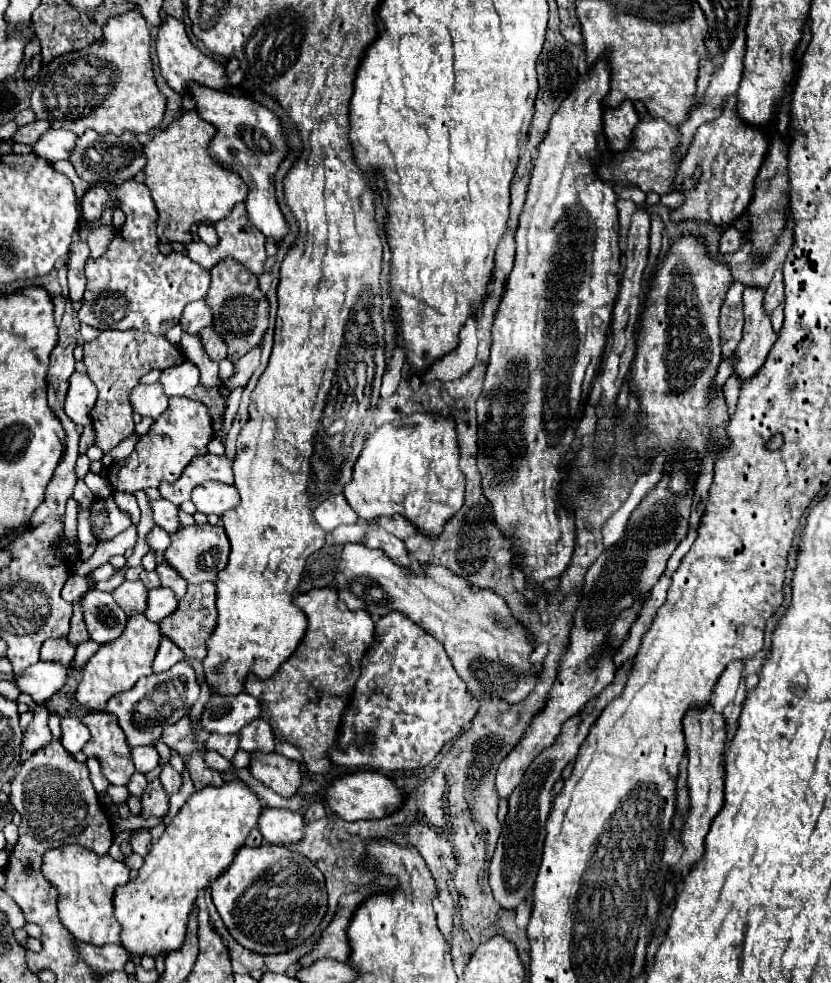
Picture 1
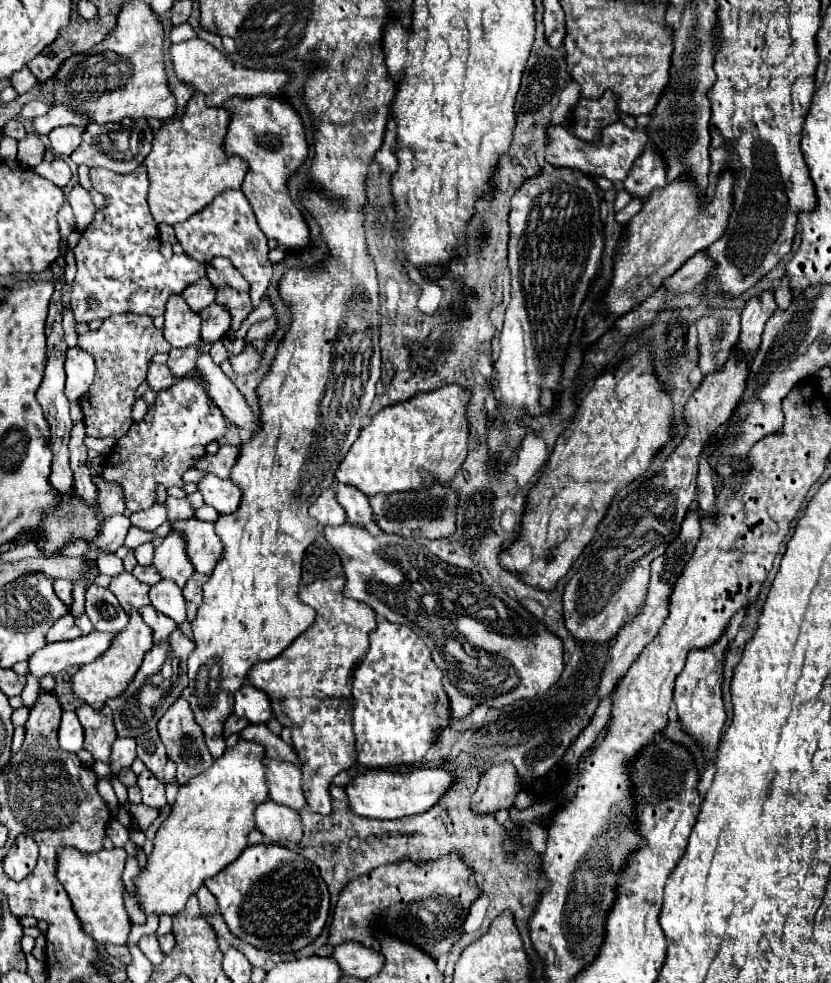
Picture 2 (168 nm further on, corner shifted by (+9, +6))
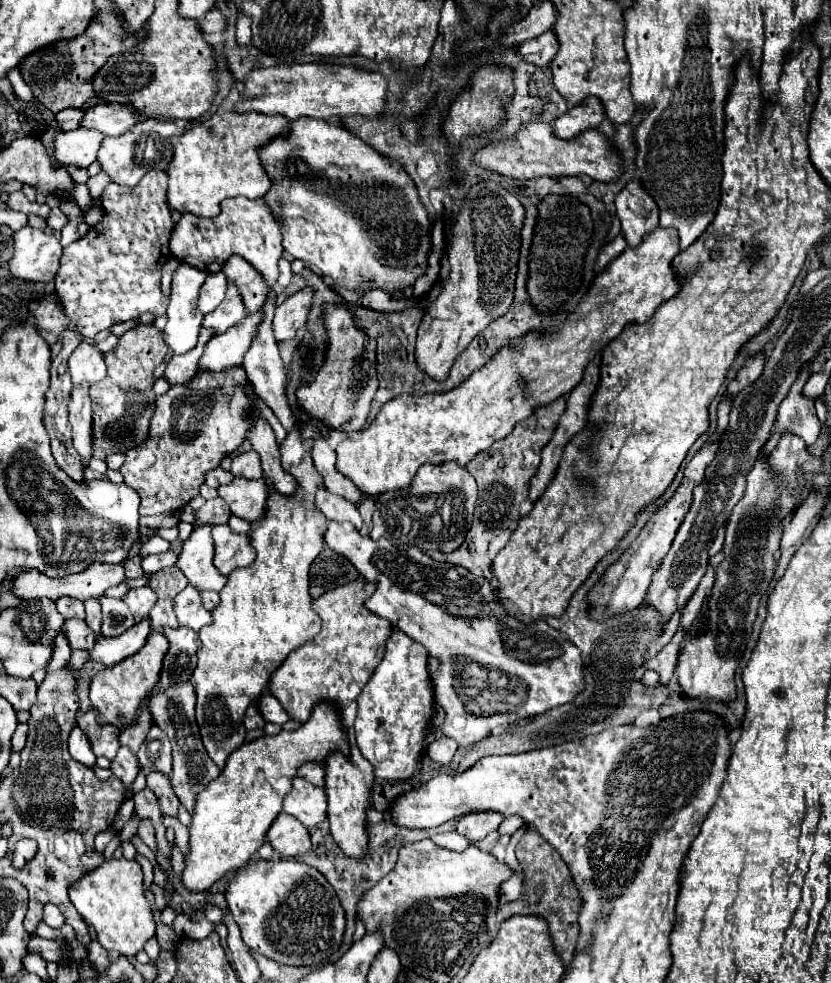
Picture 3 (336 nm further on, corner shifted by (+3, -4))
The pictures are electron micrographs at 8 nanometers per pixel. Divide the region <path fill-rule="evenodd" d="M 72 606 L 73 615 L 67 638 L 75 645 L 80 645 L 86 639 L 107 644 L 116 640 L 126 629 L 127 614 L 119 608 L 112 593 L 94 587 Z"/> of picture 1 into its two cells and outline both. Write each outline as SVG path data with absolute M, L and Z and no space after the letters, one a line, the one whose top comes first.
M94 587L83 595L84 619L90 639L100 644L116 640L128 621L127 614L119 608L112 593Z
M77 600L77 602L72 603L72 606L73 615L71 615L71 626L67 638L69 638L70 642L73 642L75 645L80 645L81 642L90 639L84 619L83 602Z

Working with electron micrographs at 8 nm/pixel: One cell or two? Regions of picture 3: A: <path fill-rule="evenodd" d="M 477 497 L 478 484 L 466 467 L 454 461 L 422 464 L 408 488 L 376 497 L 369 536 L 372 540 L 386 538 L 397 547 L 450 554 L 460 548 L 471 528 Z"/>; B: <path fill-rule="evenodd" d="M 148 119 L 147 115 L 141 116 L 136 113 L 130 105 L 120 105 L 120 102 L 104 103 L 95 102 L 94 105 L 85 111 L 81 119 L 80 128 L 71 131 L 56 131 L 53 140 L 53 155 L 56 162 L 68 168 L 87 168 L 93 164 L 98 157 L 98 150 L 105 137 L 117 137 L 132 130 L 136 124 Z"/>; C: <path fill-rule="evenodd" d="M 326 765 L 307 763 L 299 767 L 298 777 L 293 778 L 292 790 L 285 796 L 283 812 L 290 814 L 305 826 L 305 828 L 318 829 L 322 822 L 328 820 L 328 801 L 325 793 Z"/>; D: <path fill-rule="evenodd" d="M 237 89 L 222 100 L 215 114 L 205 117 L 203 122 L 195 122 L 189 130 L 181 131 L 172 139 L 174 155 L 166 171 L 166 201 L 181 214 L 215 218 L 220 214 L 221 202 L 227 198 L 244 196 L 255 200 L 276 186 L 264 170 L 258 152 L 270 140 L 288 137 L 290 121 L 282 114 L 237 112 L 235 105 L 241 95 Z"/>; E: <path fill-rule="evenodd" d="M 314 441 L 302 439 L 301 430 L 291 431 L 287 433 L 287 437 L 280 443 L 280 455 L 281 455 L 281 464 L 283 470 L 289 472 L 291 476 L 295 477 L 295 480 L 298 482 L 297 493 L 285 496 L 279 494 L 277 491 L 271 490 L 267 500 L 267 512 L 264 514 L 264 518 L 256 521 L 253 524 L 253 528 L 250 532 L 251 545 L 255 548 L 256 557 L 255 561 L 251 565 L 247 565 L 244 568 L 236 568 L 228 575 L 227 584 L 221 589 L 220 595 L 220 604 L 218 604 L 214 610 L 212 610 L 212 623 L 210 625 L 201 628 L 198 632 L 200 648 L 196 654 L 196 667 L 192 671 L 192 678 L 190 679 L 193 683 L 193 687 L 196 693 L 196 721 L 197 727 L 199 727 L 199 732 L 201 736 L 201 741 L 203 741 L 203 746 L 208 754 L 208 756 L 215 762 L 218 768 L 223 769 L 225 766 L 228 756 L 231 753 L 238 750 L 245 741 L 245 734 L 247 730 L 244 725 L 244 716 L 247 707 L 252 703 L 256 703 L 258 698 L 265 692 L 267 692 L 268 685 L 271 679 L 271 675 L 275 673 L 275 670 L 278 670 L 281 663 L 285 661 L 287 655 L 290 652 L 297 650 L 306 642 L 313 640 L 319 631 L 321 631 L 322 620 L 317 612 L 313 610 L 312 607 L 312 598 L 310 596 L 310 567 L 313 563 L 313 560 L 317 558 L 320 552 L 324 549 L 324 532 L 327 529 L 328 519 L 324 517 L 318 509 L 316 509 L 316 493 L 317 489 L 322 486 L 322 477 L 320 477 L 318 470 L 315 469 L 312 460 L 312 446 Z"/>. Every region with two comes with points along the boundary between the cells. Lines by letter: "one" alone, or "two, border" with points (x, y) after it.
A: one
B: two, border (80, 127), (96, 129), (105, 136)
C: two, border (298, 777), (300, 776), (307, 782), (323, 788)
D: one
E: one

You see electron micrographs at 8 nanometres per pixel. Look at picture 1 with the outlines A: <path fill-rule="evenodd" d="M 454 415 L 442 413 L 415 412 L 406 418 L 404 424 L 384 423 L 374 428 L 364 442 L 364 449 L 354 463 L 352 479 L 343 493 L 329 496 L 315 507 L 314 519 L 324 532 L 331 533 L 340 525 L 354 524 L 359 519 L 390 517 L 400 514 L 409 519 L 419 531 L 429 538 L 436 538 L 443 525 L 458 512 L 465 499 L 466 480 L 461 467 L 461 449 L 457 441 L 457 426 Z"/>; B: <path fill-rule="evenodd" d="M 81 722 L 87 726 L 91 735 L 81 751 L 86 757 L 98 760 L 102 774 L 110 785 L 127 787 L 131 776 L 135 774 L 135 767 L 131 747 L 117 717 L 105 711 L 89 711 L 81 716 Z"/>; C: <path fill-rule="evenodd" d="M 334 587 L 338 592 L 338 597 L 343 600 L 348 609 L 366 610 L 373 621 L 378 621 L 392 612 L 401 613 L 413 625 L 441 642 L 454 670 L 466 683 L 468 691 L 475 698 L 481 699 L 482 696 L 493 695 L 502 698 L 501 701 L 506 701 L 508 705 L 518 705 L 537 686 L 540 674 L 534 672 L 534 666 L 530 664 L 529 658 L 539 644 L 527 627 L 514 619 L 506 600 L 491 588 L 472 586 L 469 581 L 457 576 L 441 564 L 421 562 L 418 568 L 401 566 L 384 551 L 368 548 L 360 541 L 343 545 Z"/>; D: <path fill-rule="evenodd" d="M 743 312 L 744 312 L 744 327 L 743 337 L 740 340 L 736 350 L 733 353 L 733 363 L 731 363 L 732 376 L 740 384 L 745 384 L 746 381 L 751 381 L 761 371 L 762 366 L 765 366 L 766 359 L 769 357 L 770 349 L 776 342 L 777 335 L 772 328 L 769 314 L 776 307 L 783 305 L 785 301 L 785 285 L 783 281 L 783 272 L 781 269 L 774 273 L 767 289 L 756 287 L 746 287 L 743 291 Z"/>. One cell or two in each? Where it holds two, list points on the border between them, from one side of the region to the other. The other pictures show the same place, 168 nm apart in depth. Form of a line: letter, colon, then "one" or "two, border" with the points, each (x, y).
A: two, border (343, 493), (345, 499), (359, 518)
B: one
C: one
D: two, border (765, 289), (762, 307), (768, 315)

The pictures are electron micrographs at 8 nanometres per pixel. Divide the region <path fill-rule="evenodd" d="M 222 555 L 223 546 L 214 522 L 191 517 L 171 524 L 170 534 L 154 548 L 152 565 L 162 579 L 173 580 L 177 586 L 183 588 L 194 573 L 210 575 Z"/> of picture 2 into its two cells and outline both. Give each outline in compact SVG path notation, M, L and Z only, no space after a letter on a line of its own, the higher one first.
M191 517L171 524L170 532L177 532L185 541L185 552L195 573L210 575L223 555L223 546L214 522Z
M170 532L163 542L154 548L152 565L162 579L173 580L180 588L183 588L189 577L195 573L185 552L185 541L177 532Z

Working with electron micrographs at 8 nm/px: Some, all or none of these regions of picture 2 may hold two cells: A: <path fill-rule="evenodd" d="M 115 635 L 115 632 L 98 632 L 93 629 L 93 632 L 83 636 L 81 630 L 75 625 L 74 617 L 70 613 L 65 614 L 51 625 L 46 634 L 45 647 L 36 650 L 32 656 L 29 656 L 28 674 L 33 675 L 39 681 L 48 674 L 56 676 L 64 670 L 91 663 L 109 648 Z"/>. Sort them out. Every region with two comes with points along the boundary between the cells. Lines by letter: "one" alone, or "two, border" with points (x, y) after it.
A: two, border (82, 635), (74, 639), (52, 641), (46, 644)

